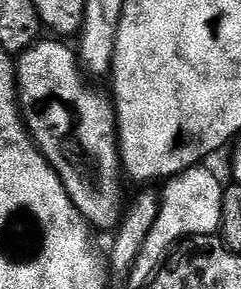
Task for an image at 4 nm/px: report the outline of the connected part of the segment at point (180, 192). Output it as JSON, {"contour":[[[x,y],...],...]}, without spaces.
{"contour":[[[206,166],[192,167],[184,171],[167,186],[169,187],[165,192],[162,192],[159,215],[139,256],[142,266],[154,266],[160,261],[163,263],[180,243],[189,238],[215,235],[221,229],[225,187]]]}

